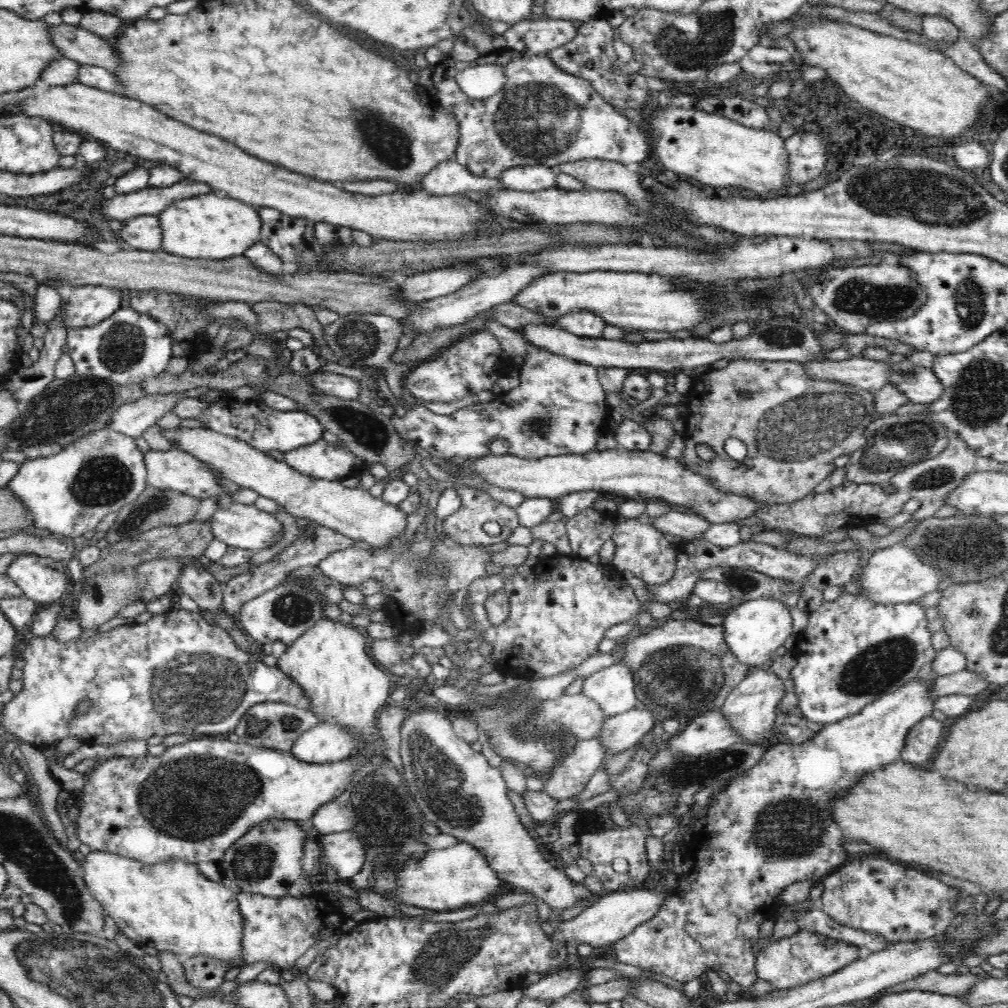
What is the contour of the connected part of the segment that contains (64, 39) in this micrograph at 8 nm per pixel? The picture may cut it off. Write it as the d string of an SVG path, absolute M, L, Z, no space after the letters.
M50 25L50 37L60 54L78 63L101 66L109 71L120 66L120 55L108 40L78 25Z

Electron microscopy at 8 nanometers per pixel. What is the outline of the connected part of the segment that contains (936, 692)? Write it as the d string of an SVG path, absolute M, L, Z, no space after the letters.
M964 669L952 675L936 678L930 688L930 699L938 699L940 696L953 693L971 697L980 694L989 685L990 683L978 676L977 672Z

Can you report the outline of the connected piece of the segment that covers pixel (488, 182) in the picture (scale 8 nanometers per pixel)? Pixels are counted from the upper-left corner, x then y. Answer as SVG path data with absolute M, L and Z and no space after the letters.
M455 158L440 162L422 178L422 188L432 196L465 195L472 190L483 192L503 188L502 181L496 178L476 176L468 167L460 164Z

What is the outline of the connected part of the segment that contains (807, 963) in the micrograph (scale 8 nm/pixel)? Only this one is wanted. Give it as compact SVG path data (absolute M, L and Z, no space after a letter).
M798 929L798 932L792 936L773 941L756 953L756 972L759 978L770 982L773 989L794 988L842 970L844 966L848 966L848 964L852 964L859 959L858 951L859 948L857 946L842 940L834 939L814 931L806 931L806 929Z

